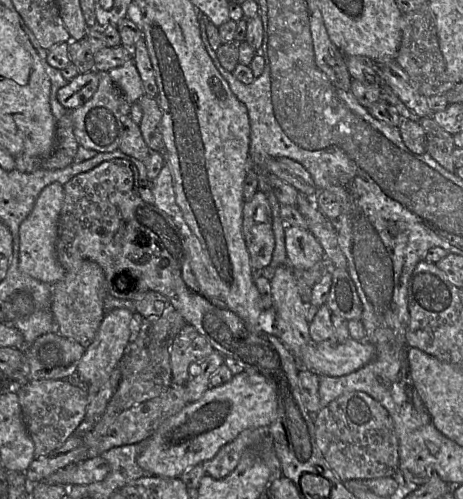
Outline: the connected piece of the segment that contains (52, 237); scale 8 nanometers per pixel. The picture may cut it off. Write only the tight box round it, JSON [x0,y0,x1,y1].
[19,182,65,285]

